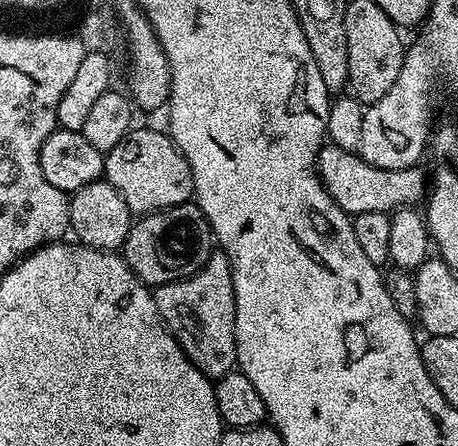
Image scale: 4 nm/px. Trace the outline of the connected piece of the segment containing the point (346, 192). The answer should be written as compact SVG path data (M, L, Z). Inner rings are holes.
M331 142L325 143L316 159L316 171L324 183L324 189L341 210L353 217L371 212L391 214L398 208L419 205L426 196L426 176L420 170L416 166L402 170L382 170L378 166L370 166L370 162L366 162L359 154L347 152Z

